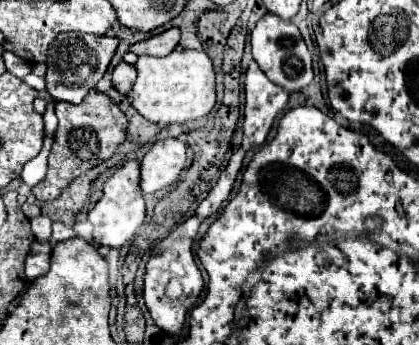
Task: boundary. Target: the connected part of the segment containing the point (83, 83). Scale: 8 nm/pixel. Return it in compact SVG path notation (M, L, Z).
M64 32L58 34L56 40L48 46L46 52L46 90L48 94L60 102L70 102L70 104L80 104L84 96L94 90L98 80L104 76L114 52L118 48L118 38L110 36L92 36L92 34L82 34L82 32Z

